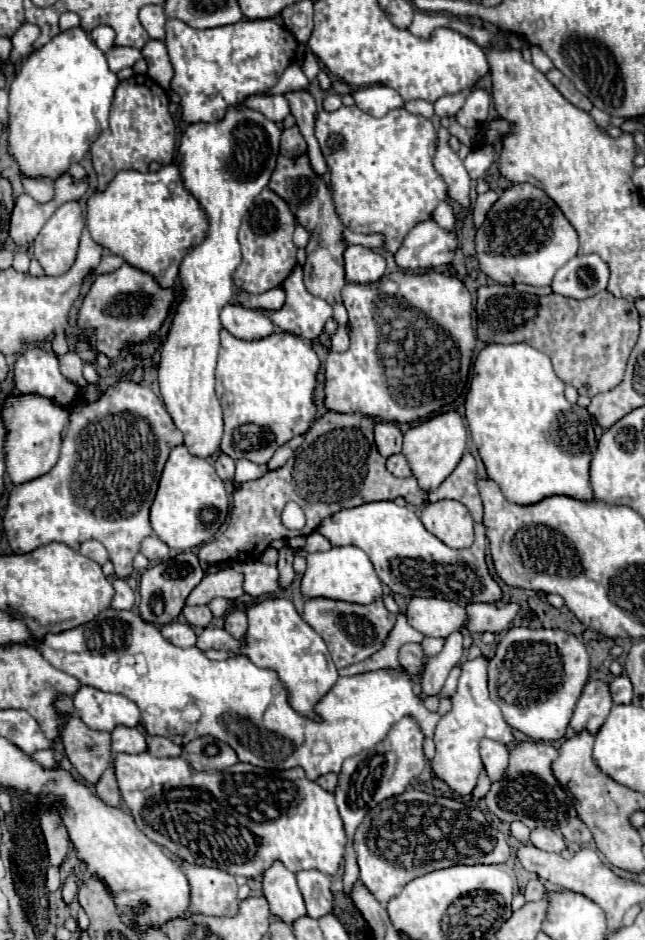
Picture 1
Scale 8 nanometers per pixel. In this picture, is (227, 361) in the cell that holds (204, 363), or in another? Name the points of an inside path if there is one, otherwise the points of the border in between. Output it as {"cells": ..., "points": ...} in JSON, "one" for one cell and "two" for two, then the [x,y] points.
{"cells":"two","points":[[221,442],[223,435],[223,413],[220,400],[215,392],[215,370],[221,343],[220,335],[223,329]]}

